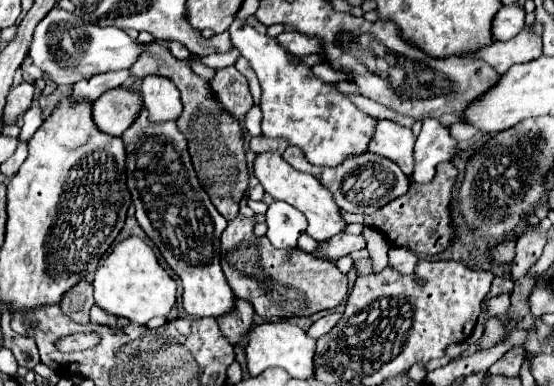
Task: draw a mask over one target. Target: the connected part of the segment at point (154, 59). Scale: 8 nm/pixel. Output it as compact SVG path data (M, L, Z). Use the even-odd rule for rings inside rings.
M151 42L145 46L145 56L141 56L137 64L133 64L131 76L135 78L163 76L177 86L183 102L183 114L179 116L177 130L187 138L187 148L197 178L203 190L209 194L215 208L219 210L219 214L225 216L227 220L233 220L239 214L239 202L245 196L249 184L249 168L247 168L243 130L239 120L233 118L229 112L225 112L225 108L213 98L213 90L209 88L207 80L197 76L185 60L177 60L159 42Z

